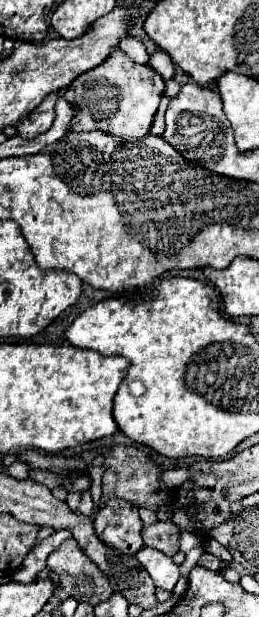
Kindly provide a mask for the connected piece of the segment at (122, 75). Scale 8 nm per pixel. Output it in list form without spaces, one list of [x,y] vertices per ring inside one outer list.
[[[114,49],[112,57],[92,71],[76,77],[66,89],[64,99],[74,107],[70,133],[80,131],[104,131],[122,139],[140,139],[150,133],[158,103],[164,95],[162,77],[148,65],[134,63],[126,53]]]

